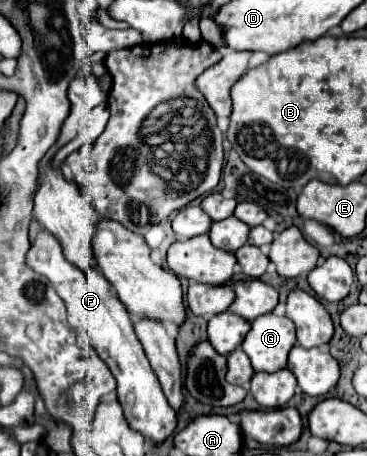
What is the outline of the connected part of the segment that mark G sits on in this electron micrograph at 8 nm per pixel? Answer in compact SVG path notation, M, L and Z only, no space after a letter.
M264 313L250 323L250 331L244 337L242 349L250 357L256 371L274 373L286 367L288 351L296 343L294 323L288 317L276 317L274 313Z

